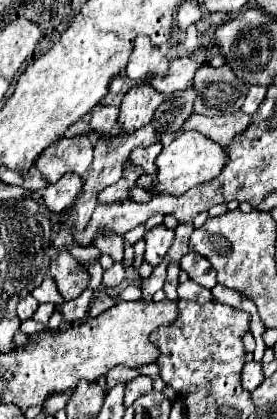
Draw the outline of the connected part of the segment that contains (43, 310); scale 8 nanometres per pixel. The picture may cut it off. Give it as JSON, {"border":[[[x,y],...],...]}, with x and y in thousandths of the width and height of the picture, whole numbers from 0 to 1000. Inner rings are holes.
{"border":[[[155,723],[155,728],[141,728],[141,733],[134,733],[134,742],[119,747],[119,766],[148,771],[148,776],[170,776],[170,766],[177,766],[177,757],[184,757],[191,737],[199,737],[199,728],[191,728],[191,723]]]}

